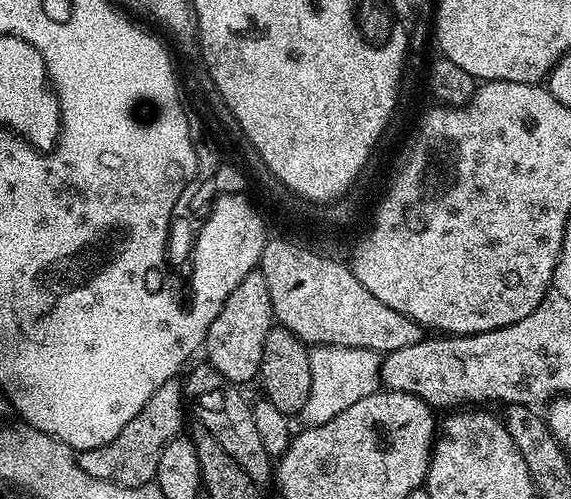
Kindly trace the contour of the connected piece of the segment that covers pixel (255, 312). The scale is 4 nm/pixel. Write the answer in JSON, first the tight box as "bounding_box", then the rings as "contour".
{"bounding_box":[204,268,275,383],"contour":[[[256,268],[232,288],[232,296],[224,300],[224,308],[220,308],[216,320],[212,320],[204,343],[205,361],[229,382],[253,383],[258,377],[260,356],[264,356],[264,336],[268,336],[275,322],[272,296],[268,296],[268,280],[264,280],[261,269]]]}

